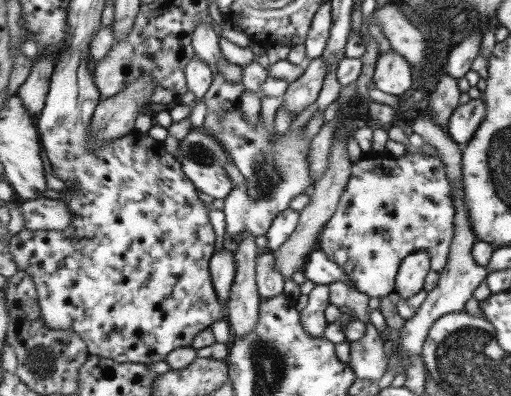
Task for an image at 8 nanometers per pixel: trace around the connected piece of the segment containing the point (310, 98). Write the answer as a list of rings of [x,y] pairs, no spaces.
[[[319,57],[309,61],[305,73],[297,81],[290,83],[281,104],[292,113],[293,118],[301,115],[311,105],[315,105],[319,91],[323,89],[327,72],[328,65]]]

